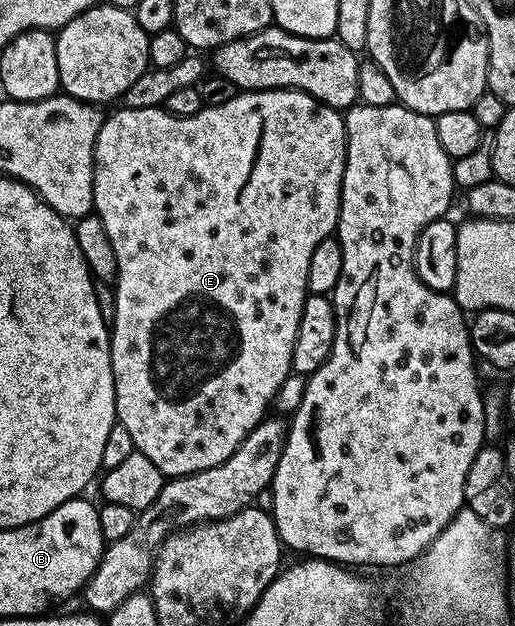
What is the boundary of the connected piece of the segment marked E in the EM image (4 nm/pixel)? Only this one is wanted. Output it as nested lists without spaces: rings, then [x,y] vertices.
[[[245,90],[237,92],[233,100],[225,100],[225,104],[204,106],[201,112],[193,116],[173,116],[162,106],[153,108],[119,108],[116,114],[108,113],[101,124],[101,132],[97,132],[95,141],[95,171],[93,172],[93,200],[95,201],[94,213],[99,215],[101,224],[105,224],[105,232],[109,232],[109,244],[113,244],[113,256],[117,256],[117,276],[113,283],[116,296],[116,320],[109,326],[111,335],[111,367],[113,368],[113,384],[115,385],[115,417],[118,425],[124,426],[133,439],[135,449],[139,450],[153,464],[157,464],[159,471],[167,478],[180,478],[193,472],[205,472],[205,468],[217,468],[257,428],[265,415],[272,409],[277,392],[281,384],[293,372],[293,344],[297,340],[297,324],[301,324],[301,308],[305,308],[305,300],[309,293],[307,281],[309,280],[309,259],[321,240],[332,237],[339,225],[339,209],[341,208],[341,184],[345,176],[345,160],[347,159],[347,123],[340,111],[326,106],[313,96],[300,90]]]

